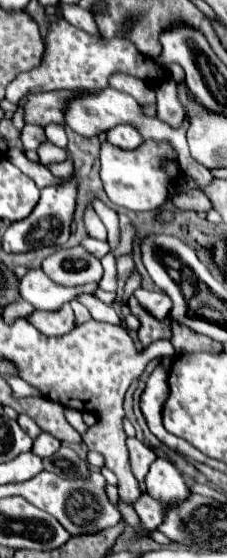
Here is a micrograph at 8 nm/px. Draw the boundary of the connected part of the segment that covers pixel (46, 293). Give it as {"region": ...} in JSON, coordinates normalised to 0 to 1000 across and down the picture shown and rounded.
{"region":[[[137,482],[93,500],[93,532],[154,547],[154,554],[189,557],[242,557],[269,547],[330,536],[330,529],[366,525],[383,514],[260,514],[251,507],[225,507],[225,500],[181,482]]]}

